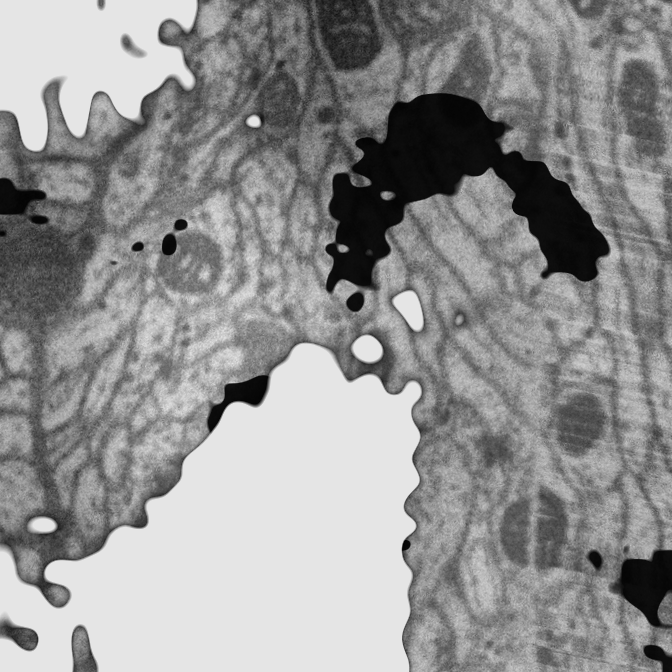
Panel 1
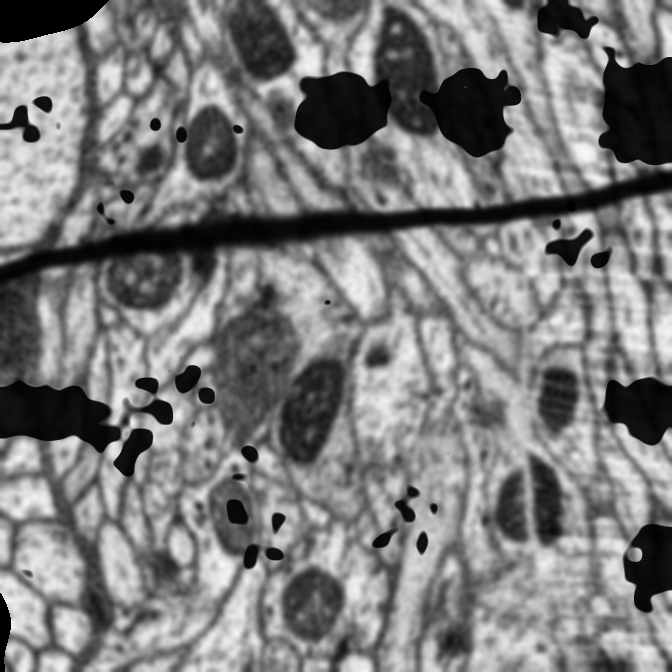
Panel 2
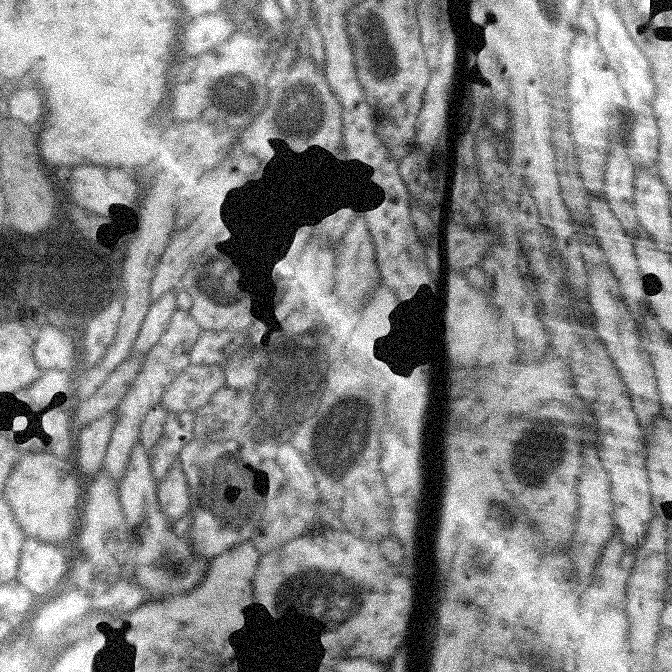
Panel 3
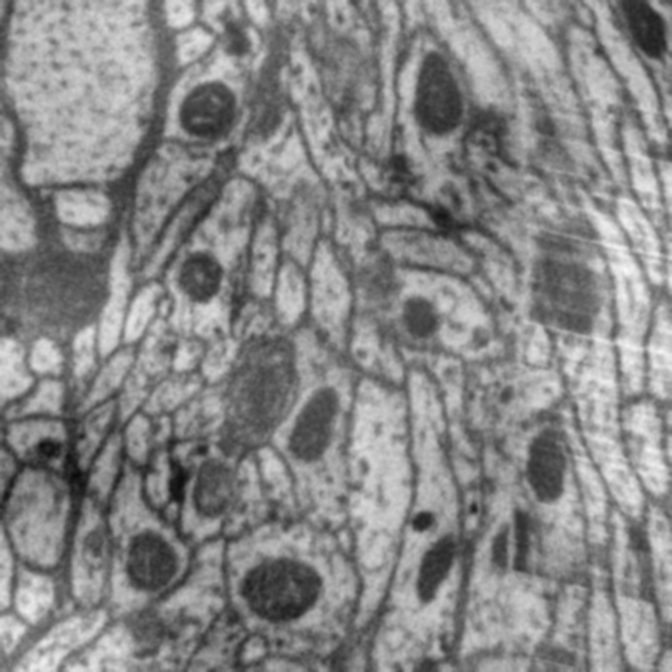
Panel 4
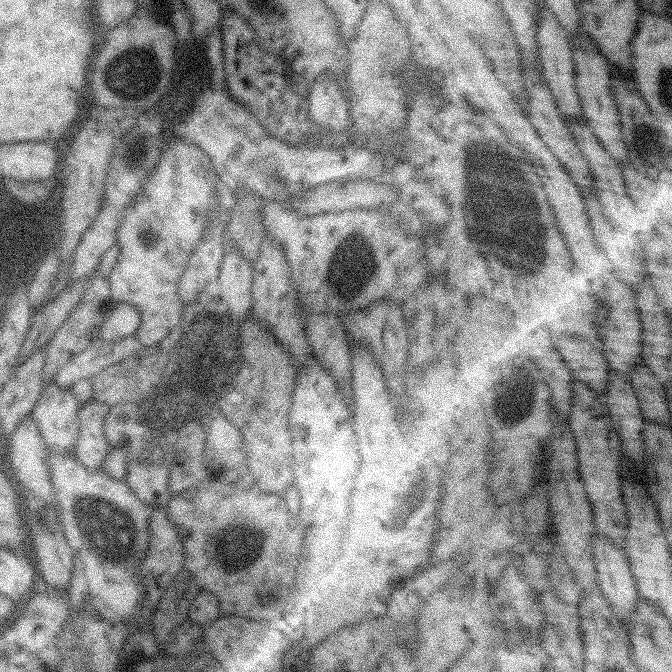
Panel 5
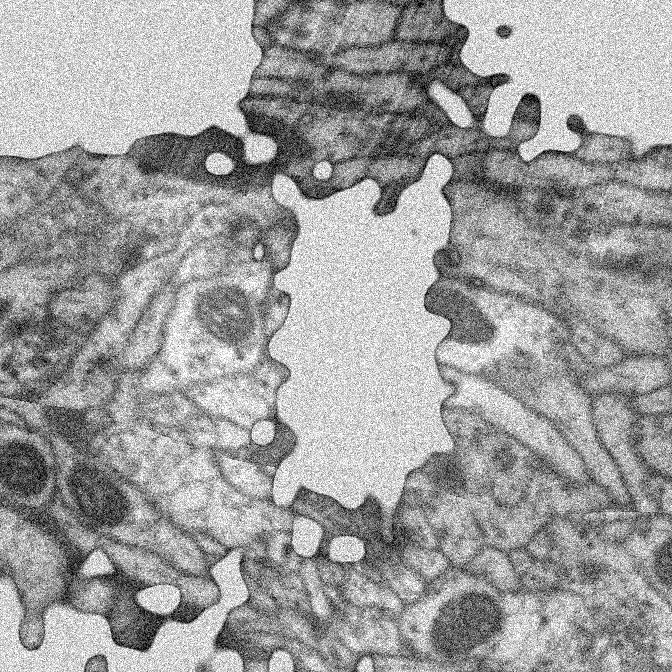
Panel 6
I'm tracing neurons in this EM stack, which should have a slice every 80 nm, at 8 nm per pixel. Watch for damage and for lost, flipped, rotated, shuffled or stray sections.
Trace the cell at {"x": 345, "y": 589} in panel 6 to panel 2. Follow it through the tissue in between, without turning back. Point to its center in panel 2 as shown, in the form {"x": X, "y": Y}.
{"x": 182, "y": 548}

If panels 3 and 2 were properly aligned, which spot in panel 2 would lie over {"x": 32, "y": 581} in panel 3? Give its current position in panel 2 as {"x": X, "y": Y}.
{"x": 78, "y": 650}

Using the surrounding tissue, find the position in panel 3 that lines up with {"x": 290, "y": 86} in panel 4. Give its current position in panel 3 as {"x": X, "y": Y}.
{"x": 328, "y": 89}

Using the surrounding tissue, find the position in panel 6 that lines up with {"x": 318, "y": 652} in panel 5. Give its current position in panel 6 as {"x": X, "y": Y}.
{"x": 601, "y": 444}

